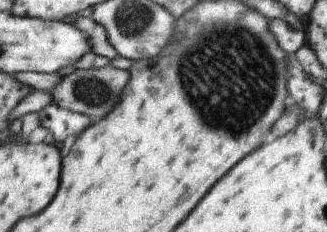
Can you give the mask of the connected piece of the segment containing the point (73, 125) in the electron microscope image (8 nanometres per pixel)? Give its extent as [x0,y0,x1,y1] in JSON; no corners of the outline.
[39,103,94,141]

